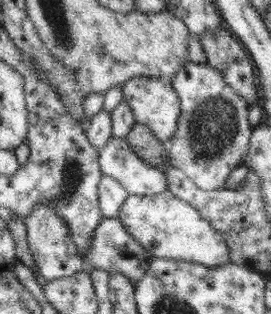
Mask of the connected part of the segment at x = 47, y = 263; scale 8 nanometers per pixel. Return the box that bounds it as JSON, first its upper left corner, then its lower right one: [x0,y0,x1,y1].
[24,204,85,281]

